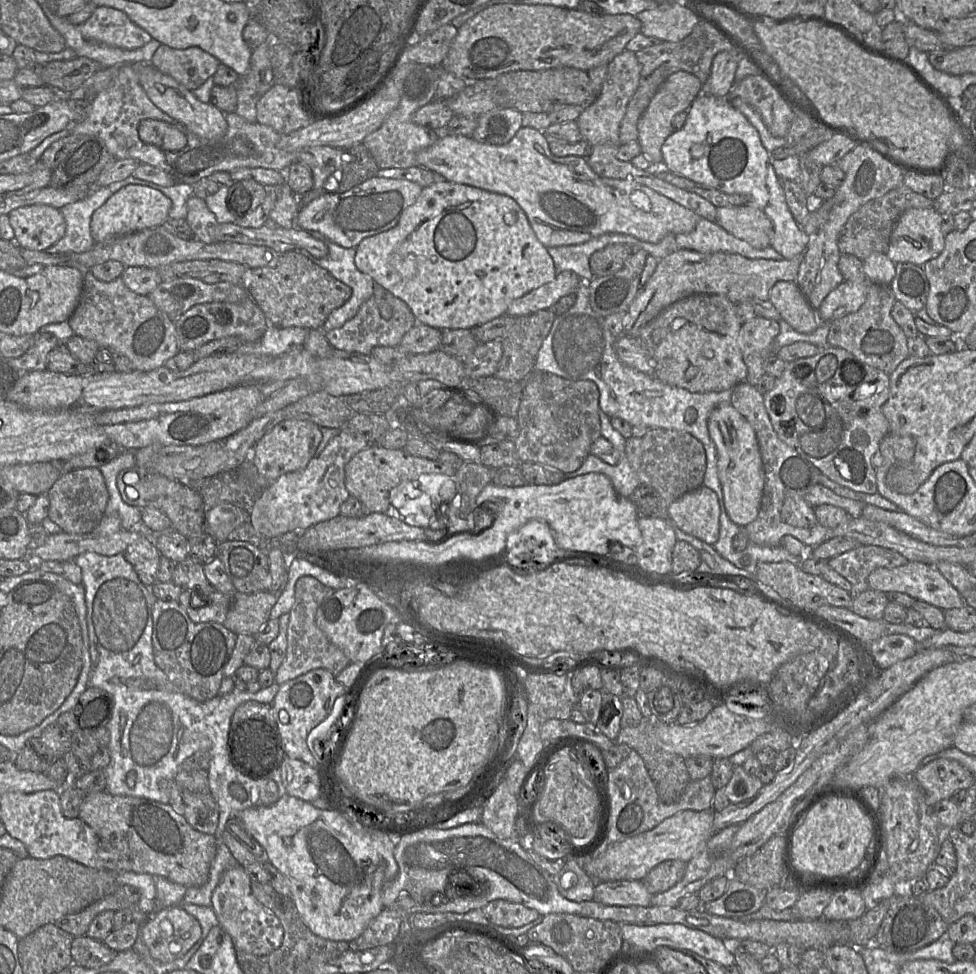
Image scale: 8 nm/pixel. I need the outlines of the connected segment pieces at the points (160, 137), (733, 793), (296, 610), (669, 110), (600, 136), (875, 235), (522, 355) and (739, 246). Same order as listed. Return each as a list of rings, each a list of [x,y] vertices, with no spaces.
[[[145,119],[138,126],[140,139],[165,151],[176,152],[182,150],[186,143],[186,136],[175,126],[160,120]]]
[[[734,766],[733,774],[726,786],[715,791],[712,809],[720,811],[731,804],[754,797],[763,787],[757,776],[749,775],[742,766]]]
[[[301,576],[297,580],[294,603],[289,611],[286,655],[275,674],[275,682],[279,685],[317,668],[326,669],[336,676],[349,665],[349,658],[339,647],[329,641],[315,621],[318,606],[334,591],[335,589],[322,584],[312,576]]]
[[[678,71],[664,81],[651,99],[637,124],[637,141],[641,146],[642,153],[648,157],[650,164],[664,166],[661,148],[666,138],[673,132],[672,121],[678,113],[688,109],[693,100],[702,93],[702,84],[693,74]]]
[[[624,50],[616,55],[608,64],[608,70],[602,88],[595,101],[583,108],[576,120],[583,140],[592,146],[605,142],[619,144],[619,132],[627,105],[636,92],[641,73],[641,64],[636,58],[635,52]]]
[[[901,185],[882,197],[862,205],[848,218],[838,235],[839,252],[854,255],[862,261],[874,252],[886,254],[892,229],[900,215],[910,208],[925,209],[932,207],[933,200],[913,192],[905,185]]]
[[[554,305],[518,317],[501,339],[503,353],[494,376],[507,381],[523,382],[534,371],[538,351],[555,317]]]
[[[700,218],[691,232],[676,234],[673,237],[677,250],[690,249],[700,253],[727,252],[739,254],[749,259],[783,259],[771,246],[756,249],[744,240],[728,233],[717,223],[704,218]]]

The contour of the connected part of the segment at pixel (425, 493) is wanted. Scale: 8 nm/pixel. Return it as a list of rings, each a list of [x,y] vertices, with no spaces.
[[[421,474],[416,479],[417,496],[405,498],[406,504],[400,509],[391,503],[385,513],[426,530],[435,521],[437,507],[439,513],[442,512],[440,490],[448,481],[453,481],[453,478],[441,474]]]

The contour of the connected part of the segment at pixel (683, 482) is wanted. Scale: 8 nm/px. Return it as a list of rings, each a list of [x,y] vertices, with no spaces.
[[[649,429],[643,437],[627,439],[625,453],[640,483],[653,487],[667,505],[703,485],[707,466],[706,452],[703,444],[688,432]]]

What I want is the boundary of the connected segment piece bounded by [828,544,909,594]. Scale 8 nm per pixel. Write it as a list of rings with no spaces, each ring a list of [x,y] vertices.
[[[862,545],[830,558],[828,565],[850,582],[856,594],[867,590],[867,578],[877,568],[895,568],[909,562],[900,553],[875,545]]]

